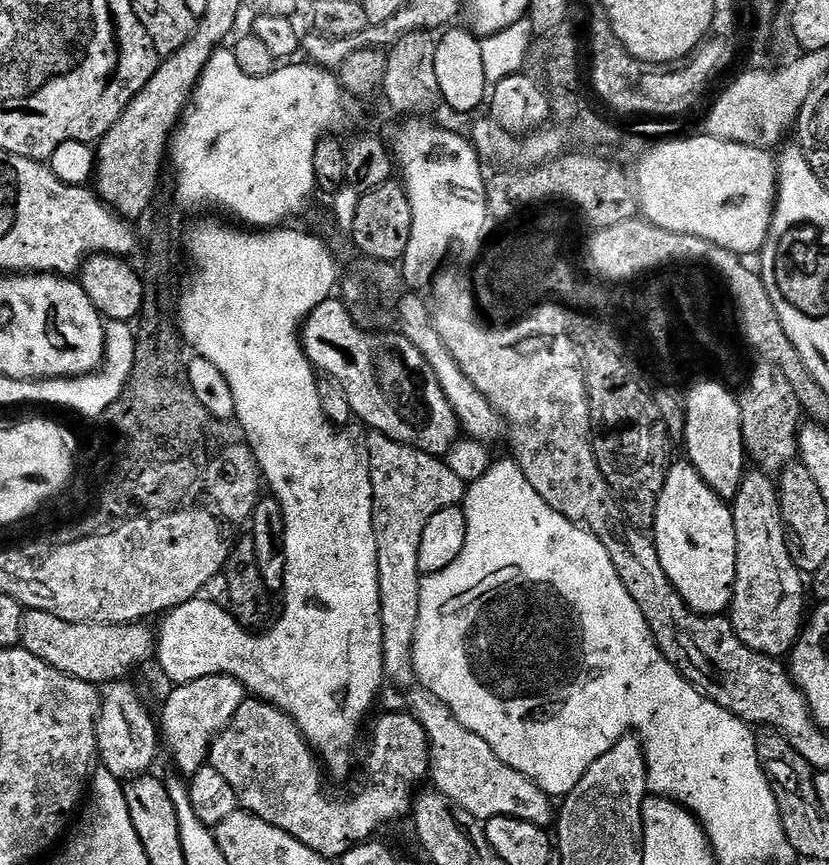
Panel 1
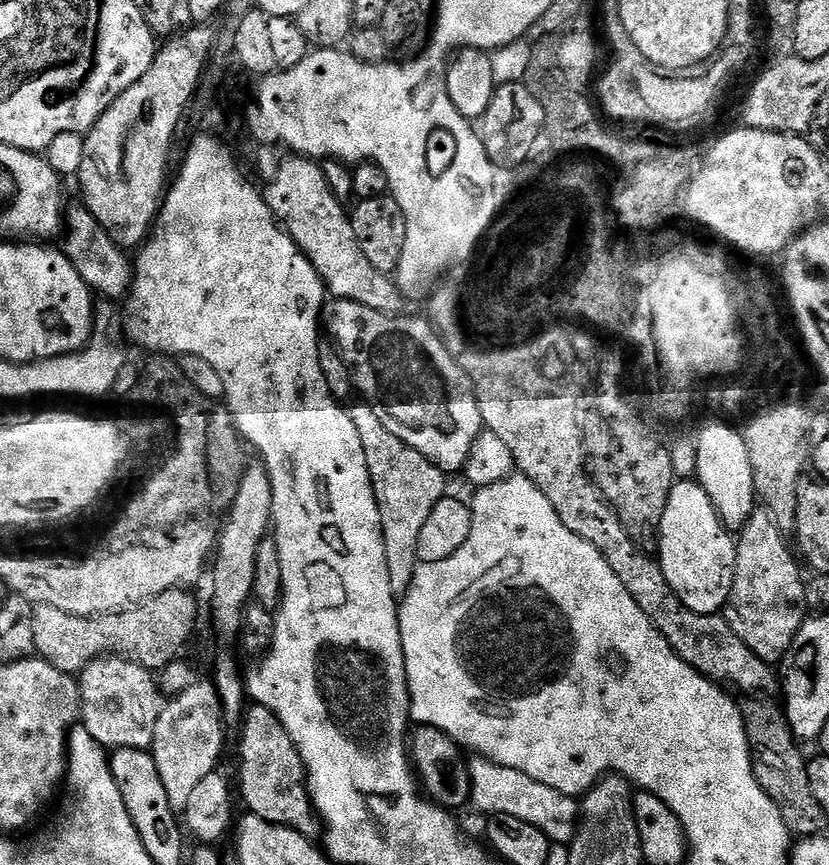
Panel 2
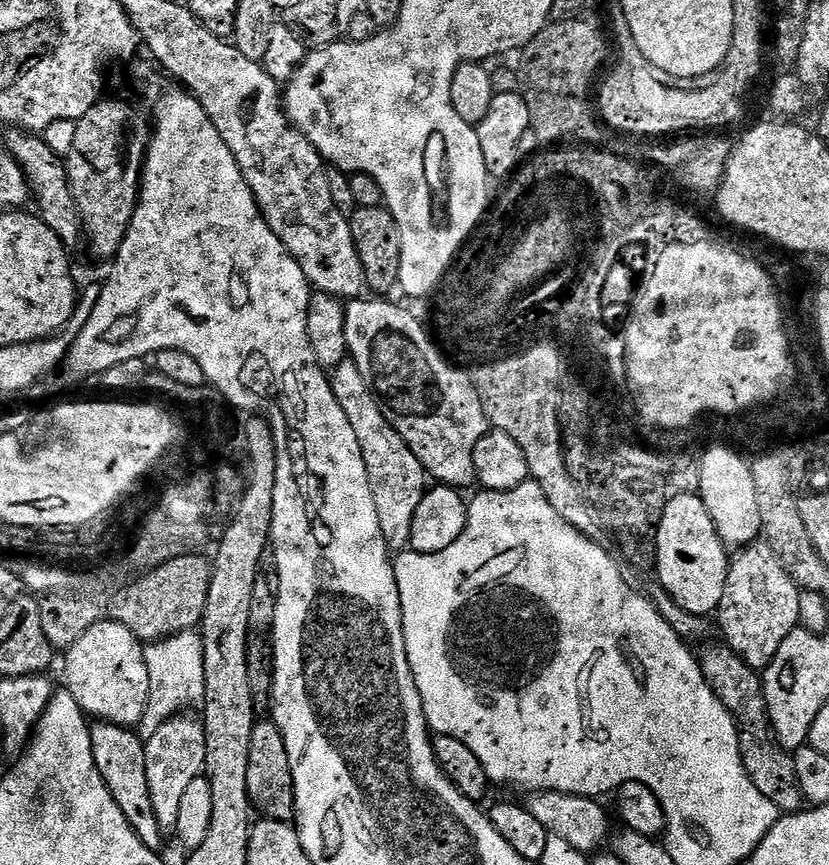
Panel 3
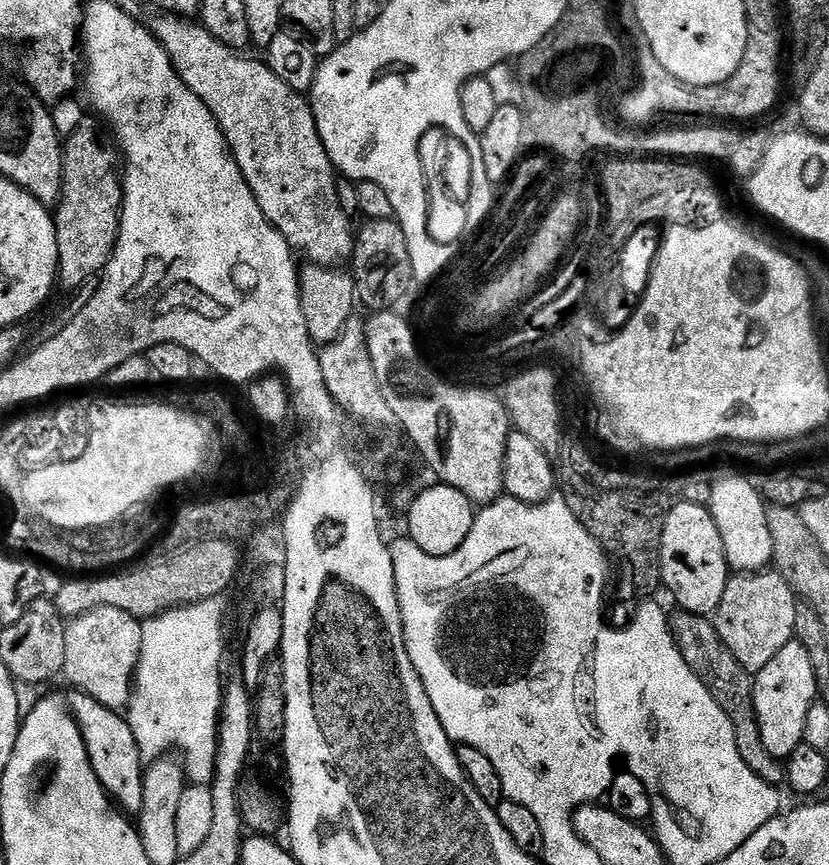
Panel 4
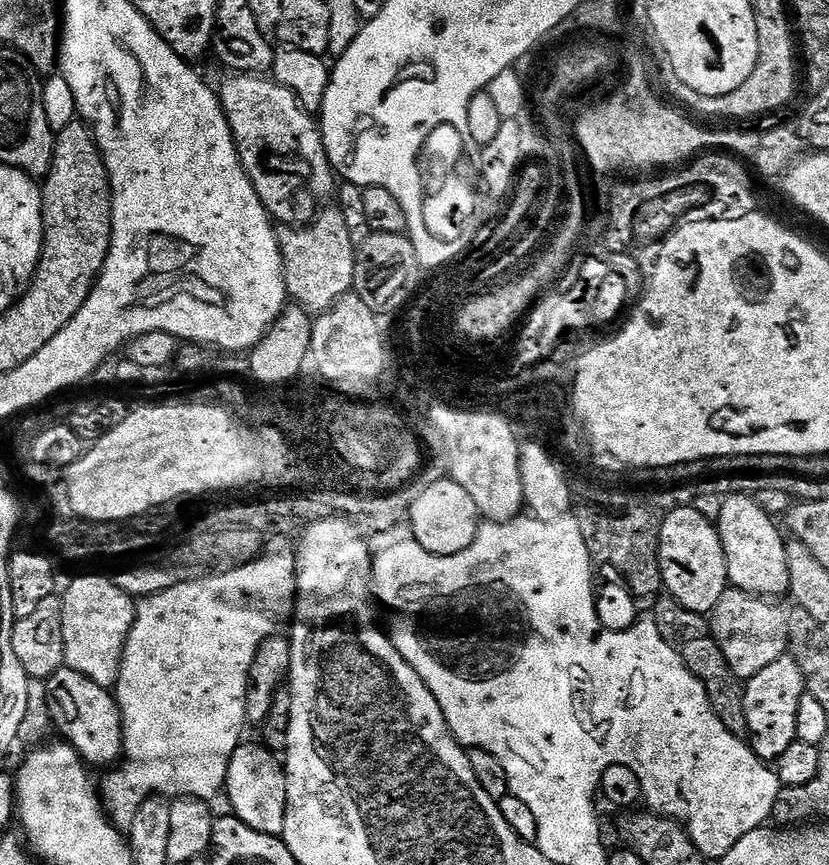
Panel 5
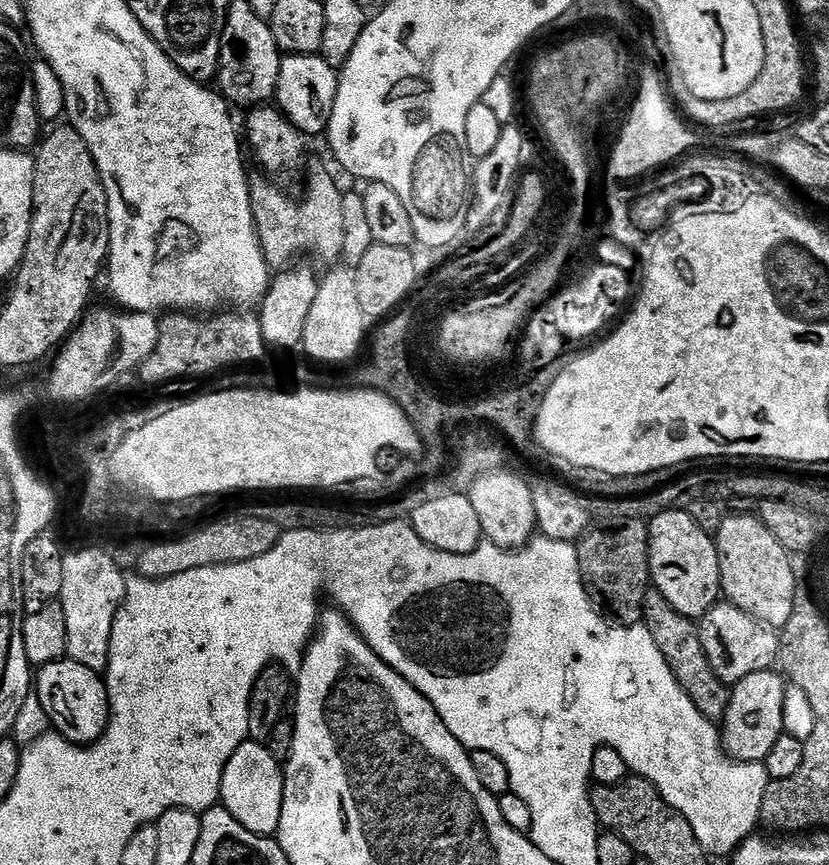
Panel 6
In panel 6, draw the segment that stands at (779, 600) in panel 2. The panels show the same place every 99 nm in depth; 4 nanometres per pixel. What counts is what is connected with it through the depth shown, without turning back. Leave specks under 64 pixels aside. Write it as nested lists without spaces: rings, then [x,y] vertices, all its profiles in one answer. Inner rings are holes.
[[[718,602],[705,616],[699,617],[702,650],[723,684],[729,686],[742,682],[749,674],[769,671],[780,655],[780,638],[773,629],[754,619],[746,610],[727,602]]]

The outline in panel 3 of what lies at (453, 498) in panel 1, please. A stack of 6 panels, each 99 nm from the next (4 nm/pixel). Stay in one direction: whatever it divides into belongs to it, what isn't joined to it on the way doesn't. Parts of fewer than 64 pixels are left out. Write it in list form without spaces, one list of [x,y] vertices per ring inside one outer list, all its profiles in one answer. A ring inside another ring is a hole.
[[[340,364],[331,373],[330,379],[338,406],[342,406],[346,418],[350,418],[350,426],[354,426],[354,434],[358,434],[358,446],[362,446],[362,458],[366,462],[370,490],[374,494],[374,506],[378,506],[378,522],[382,526],[384,540],[389,549],[407,549],[412,542],[414,516],[418,514],[430,487],[429,474],[402,434],[392,428],[391,419],[386,415],[379,396],[372,391],[366,378],[362,378],[362,370],[358,370],[356,364]]]

